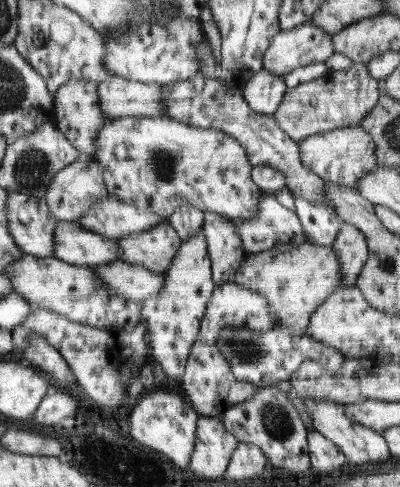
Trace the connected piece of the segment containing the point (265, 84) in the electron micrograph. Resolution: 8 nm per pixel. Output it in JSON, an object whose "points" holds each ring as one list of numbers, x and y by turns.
{"points":[[261,69,250,79,242,92,252,110,266,115,276,113,287,95,284,76]]}

